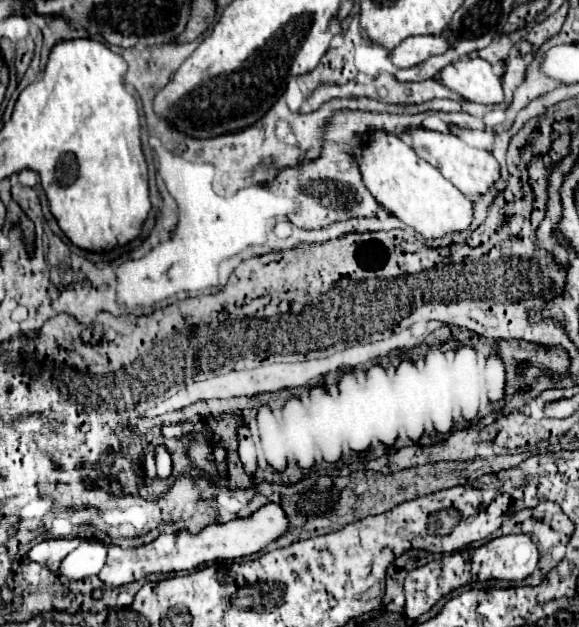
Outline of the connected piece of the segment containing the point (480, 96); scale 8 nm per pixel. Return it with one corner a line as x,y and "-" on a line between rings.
460,59
442,69
440,83
466,101
494,105
504,101
502,81
484,59

